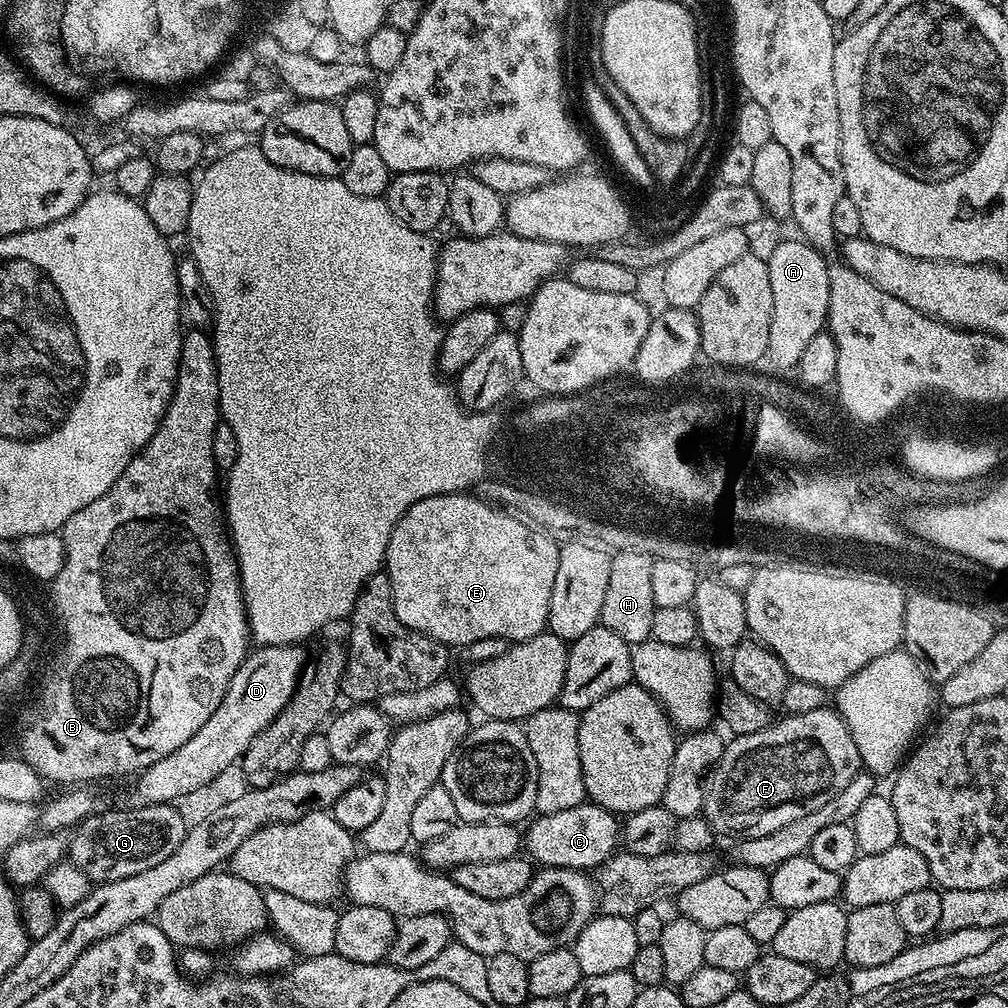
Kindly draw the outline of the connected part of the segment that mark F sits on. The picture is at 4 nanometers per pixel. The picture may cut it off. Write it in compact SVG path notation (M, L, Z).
M825 706L811 714L785 715L783 719L777 724L776 721L769 723L767 728L758 730L758 734L746 734L727 741L702 813L713 833L720 835L721 832L731 838L774 834L774 830L786 826L786 822L794 822L794 818L802 818L802 814L810 814L810 810L818 810L818 806L830 802L834 794L842 794L850 778L861 771L858 746L854 746L854 738L835 707Z

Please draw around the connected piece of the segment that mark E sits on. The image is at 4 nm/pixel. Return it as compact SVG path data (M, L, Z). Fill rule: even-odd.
M467 491L431 496L422 498L422 502L414 502L414 506L410 506L410 510L406 510L406 514L402 514L400 521L394 526L384 555L384 563L392 587L394 614L398 614L400 621L410 626L415 632L426 634L438 643L449 646L455 646L455 644L466 646L470 642L478 642L478 638L494 638L495 636L506 638L510 642L534 638L548 627L550 596L554 594L554 577L558 574L560 544L552 541L547 534L549 534L547 531L525 522L519 515L502 507L493 506L487 499L481 499L476 494L469 494Z

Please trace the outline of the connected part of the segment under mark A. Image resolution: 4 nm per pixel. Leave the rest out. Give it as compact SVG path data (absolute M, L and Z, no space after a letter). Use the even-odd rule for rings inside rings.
M795 238L796 240L784 240L781 244L776 244L772 248L772 253L767 253L768 269L770 270L770 294L774 294L774 306L772 307L772 317L770 318L770 342L768 343L768 354L771 361L775 361L776 370L795 369L798 358L802 358L802 350L806 350L806 346L810 343L810 338L817 336L819 332L825 331L828 323L828 303L830 302L830 278L828 277L829 261L825 259L821 253L817 252L811 244L803 239Z

